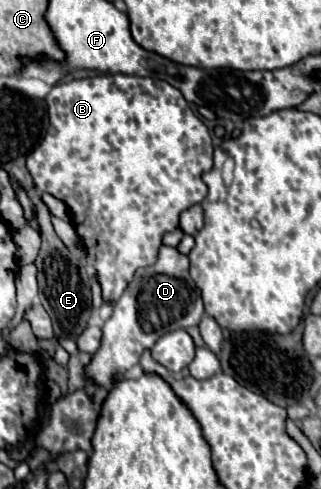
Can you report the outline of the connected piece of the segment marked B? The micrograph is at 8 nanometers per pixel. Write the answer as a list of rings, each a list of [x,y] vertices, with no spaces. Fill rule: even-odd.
[[[116,73],[116,75],[98,75],[98,77],[86,77],[86,79],[74,79],[68,83],[58,83],[52,87],[52,91],[46,95],[46,105],[48,105],[48,119],[50,119],[50,127],[46,137],[42,139],[42,143],[36,147],[36,151],[28,157],[26,167],[36,183],[36,187],[40,191],[46,191],[50,195],[54,195],[56,199],[64,201],[72,213],[72,223],[76,227],[76,233],[80,237],[80,245],[86,249],[86,261],[94,267],[98,281],[102,285],[102,297],[116,303],[122,295],[122,291],[126,289],[126,285],[132,281],[132,275],[136,269],[140,267],[148,267],[156,261],[158,249],[162,245],[162,235],[168,231],[174,231],[178,227],[178,217],[184,209],[188,209],[194,203],[200,203],[208,189],[202,181],[202,173],[204,169],[212,169],[212,139],[210,133],[206,129],[206,125],[192,113],[192,109],[188,107],[186,99],[182,97],[182,93],[168,85],[166,81],[154,79],[154,77],[138,77],[138,75],[124,75],[124,73]]]

